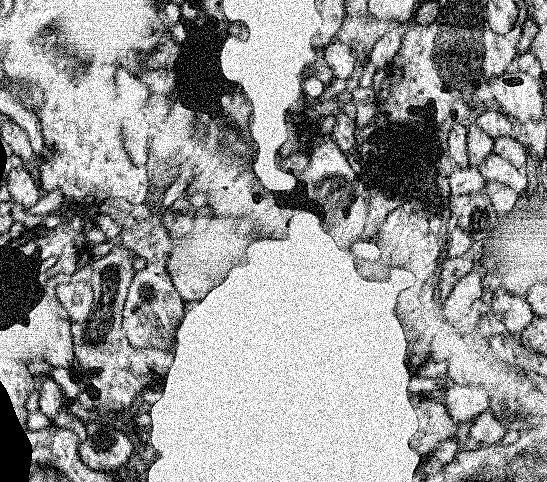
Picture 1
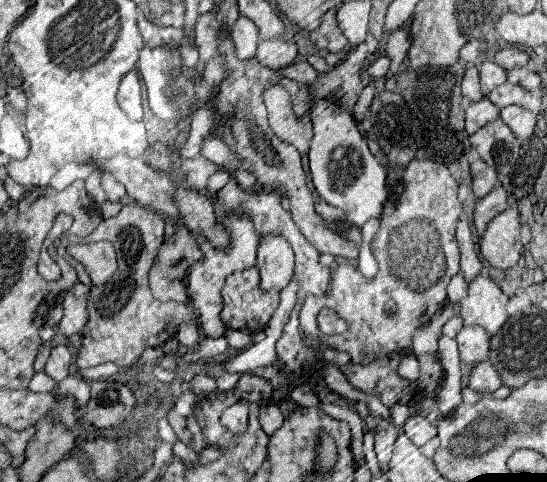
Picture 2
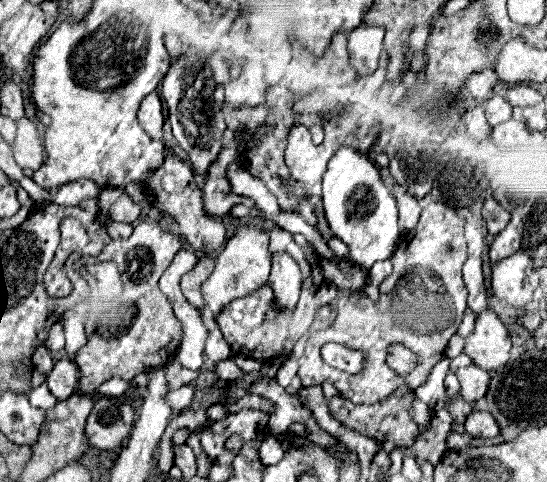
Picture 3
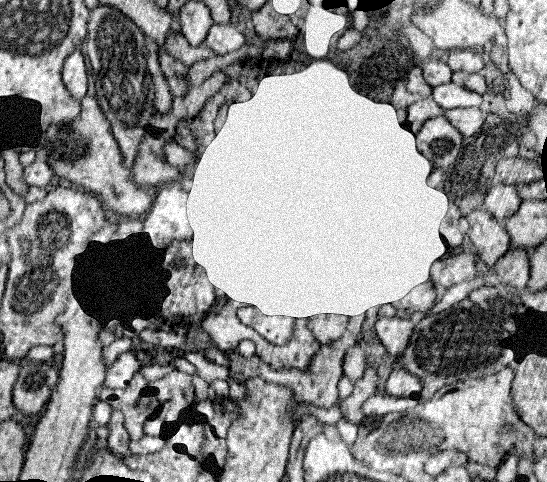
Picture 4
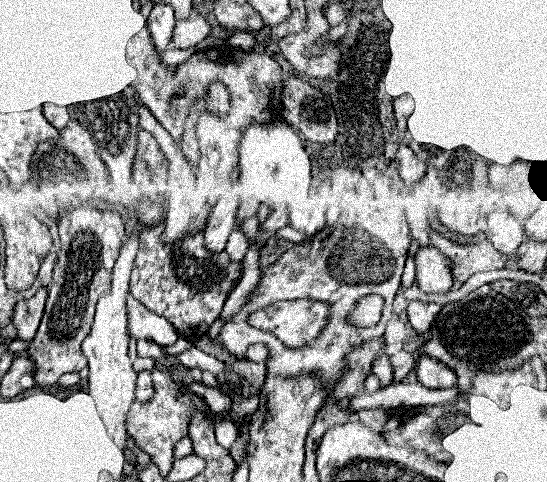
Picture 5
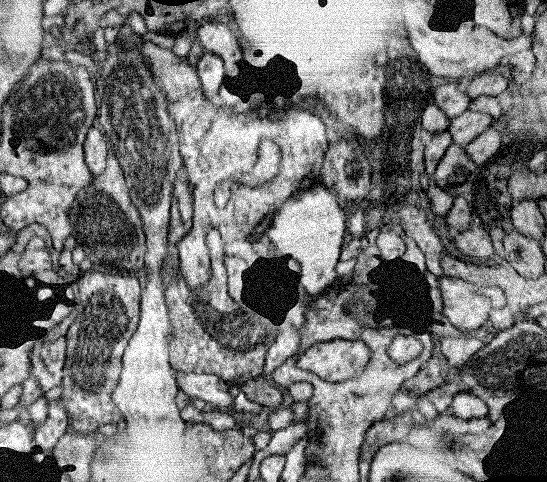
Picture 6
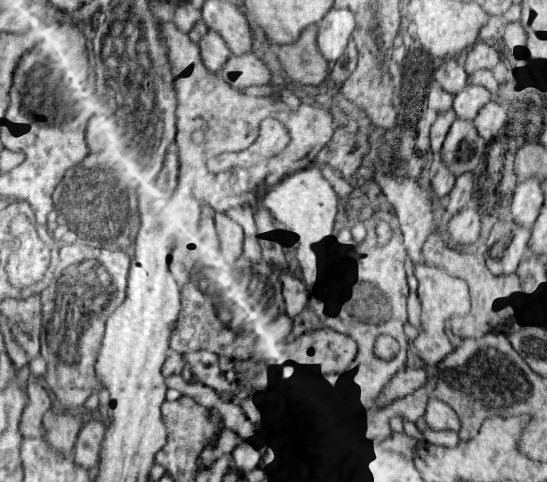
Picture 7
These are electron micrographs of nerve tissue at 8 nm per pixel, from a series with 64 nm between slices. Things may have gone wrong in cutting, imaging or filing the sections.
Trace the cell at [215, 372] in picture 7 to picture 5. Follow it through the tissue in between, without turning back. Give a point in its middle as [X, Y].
[141, 323]

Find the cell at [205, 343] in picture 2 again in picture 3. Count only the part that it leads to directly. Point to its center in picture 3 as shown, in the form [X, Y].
[227, 370]

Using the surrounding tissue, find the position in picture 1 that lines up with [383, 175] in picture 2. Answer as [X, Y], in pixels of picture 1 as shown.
[367, 218]

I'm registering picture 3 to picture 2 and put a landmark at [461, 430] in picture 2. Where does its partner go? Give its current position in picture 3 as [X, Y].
[458, 473]

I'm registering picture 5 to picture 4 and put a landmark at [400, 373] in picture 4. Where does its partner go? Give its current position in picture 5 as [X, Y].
[431, 361]

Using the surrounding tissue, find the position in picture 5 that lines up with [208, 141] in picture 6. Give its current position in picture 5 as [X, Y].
[168, 89]

